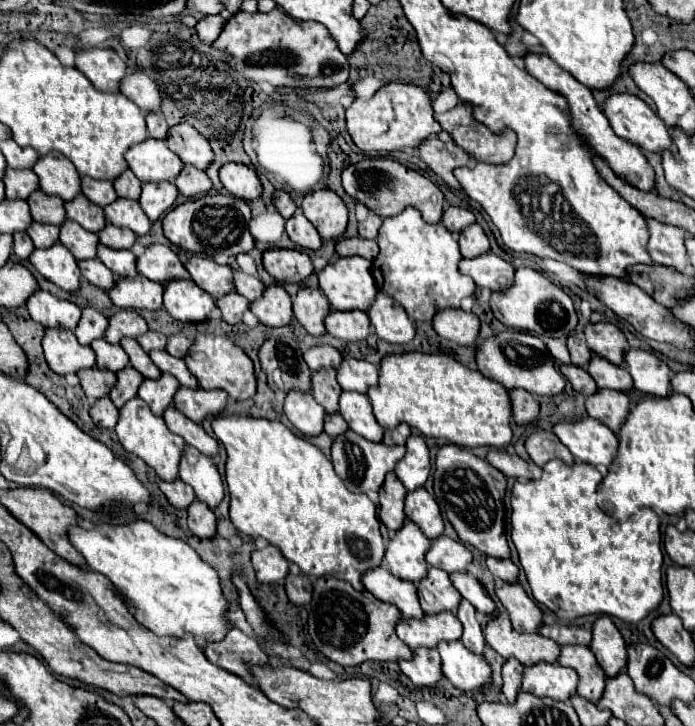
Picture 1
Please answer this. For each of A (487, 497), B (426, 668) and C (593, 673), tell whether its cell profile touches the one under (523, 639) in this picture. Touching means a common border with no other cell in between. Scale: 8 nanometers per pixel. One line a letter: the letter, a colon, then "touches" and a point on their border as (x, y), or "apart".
A: apart
B: apart
C: touches (559, 655)

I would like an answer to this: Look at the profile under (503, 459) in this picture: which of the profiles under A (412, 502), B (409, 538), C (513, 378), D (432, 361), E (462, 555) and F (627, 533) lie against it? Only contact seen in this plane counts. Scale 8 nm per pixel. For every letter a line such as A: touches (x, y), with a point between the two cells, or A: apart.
A: apart
B: apart
C: apart
D: touches (497, 449)
E: apart
F: touches (524, 479)

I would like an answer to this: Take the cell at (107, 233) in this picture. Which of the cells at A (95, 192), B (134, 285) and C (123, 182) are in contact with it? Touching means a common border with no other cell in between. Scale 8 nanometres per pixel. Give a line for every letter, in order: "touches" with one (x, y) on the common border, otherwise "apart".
A: apart
B: apart
C: apart

